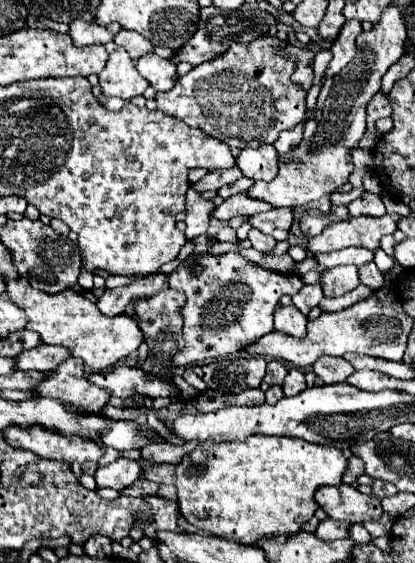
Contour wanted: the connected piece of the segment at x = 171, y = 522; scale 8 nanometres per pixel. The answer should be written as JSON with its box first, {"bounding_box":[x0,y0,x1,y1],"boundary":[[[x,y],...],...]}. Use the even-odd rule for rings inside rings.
{"bounding_box":[143,497,182,539],"boundary":[[[147,497],[147,501],[151,503],[151,509],[153,509],[153,517],[155,521],[147,527],[143,527],[143,533],[151,539],[155,539],[155,531],[157,529],[171,529],[175,533],[182,533],[179,527],[177,527],[177,515],[179,515],[179,509],[177,509],[177,503],[175,501],[167,501],[167,499],[161,499],[161,497]]]}

